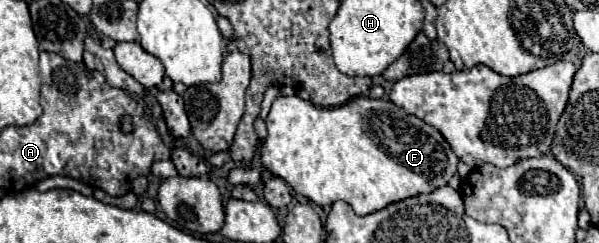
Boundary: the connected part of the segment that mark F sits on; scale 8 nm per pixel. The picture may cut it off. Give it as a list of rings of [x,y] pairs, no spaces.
[[[279,95],[267,117],[267,131],[267,139],[261,143],[261,161],[273,175],[281,177],[295,189],[295,193],[321,207],[341,199],[349,203],[357,215],[369,215],[407,197],[445,187],[457,173],[459,163],[457,155],[437,129],[423,123],[415,115],[407,115],[387,99],[355,97],[341,107],[321,109],[297,95]]]

